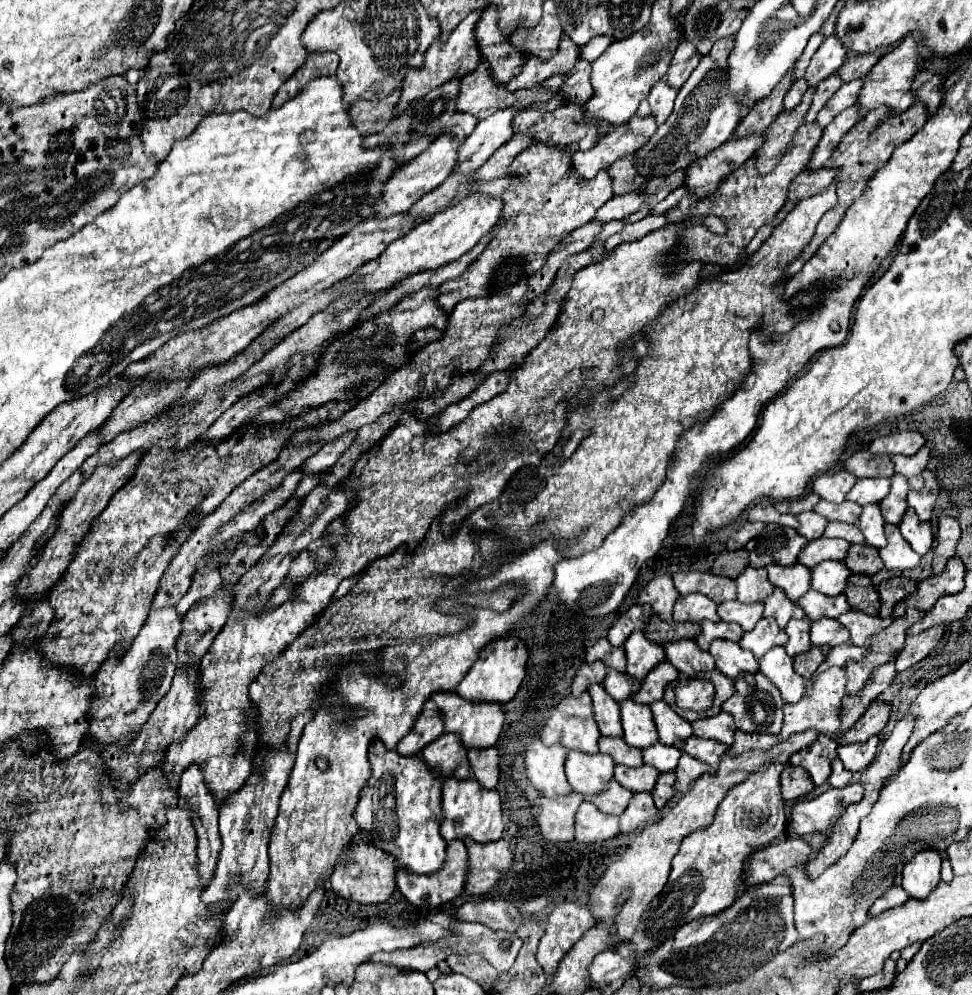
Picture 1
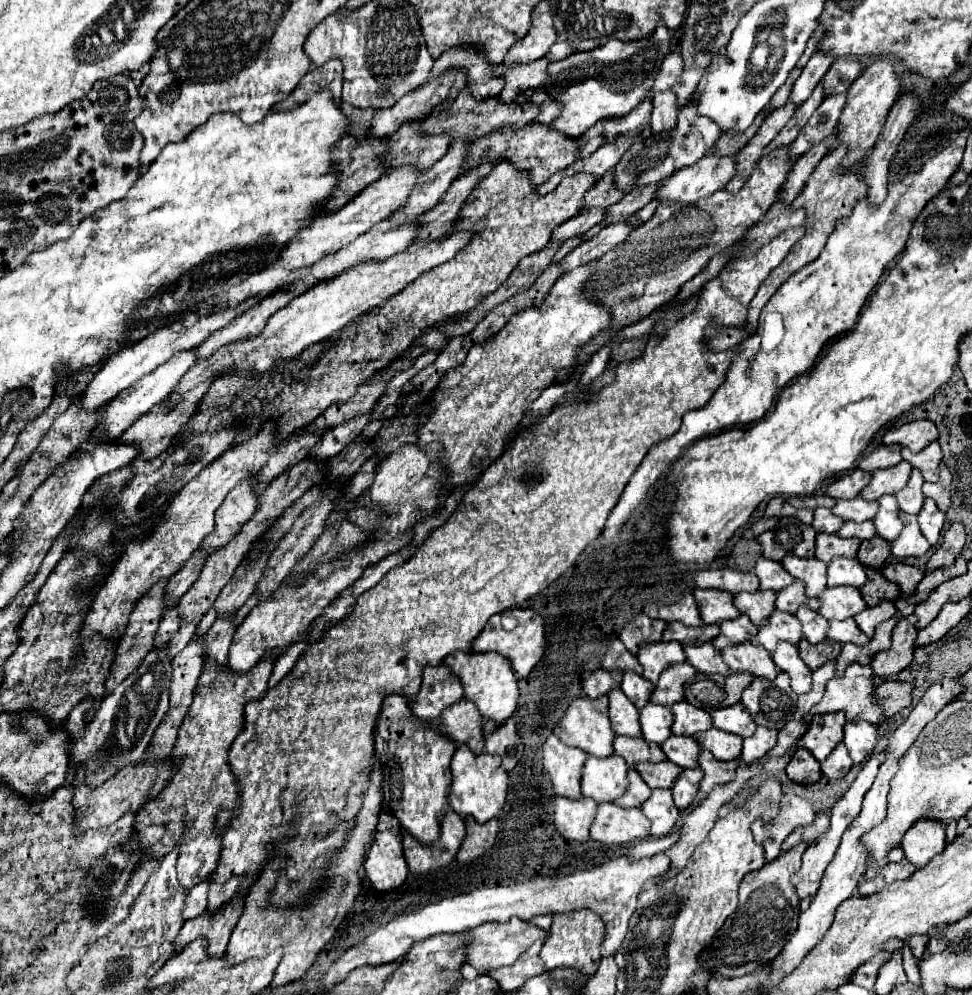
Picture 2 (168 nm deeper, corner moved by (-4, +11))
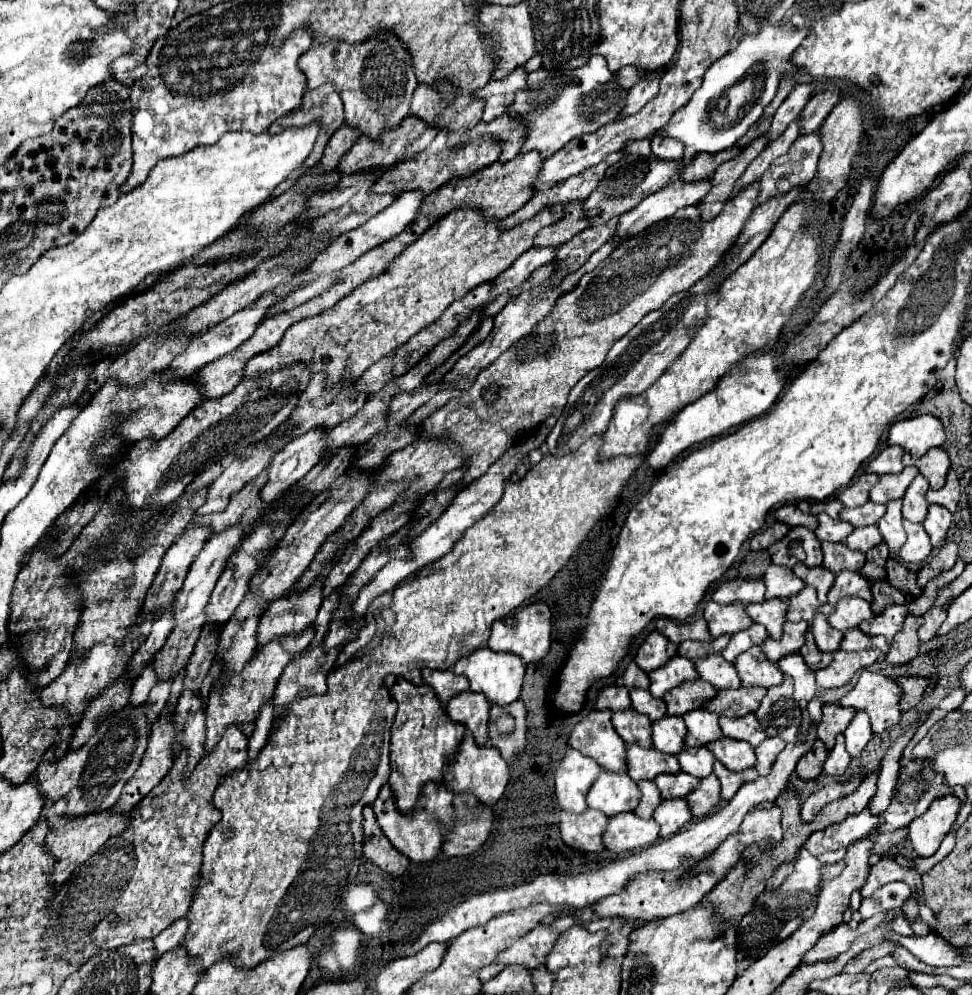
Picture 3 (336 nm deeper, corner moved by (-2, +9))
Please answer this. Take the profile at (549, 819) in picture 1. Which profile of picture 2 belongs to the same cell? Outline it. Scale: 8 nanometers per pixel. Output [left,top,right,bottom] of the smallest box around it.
[554,796,596,840]

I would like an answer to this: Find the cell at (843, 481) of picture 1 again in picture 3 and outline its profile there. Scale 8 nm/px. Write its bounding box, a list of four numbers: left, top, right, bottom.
[836,472,880,508]

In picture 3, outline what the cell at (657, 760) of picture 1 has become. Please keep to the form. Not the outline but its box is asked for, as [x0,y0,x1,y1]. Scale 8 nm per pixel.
[678,748,716,778]

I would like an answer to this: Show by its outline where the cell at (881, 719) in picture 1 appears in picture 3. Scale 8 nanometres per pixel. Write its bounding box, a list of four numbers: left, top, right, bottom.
[898,676,930,712]

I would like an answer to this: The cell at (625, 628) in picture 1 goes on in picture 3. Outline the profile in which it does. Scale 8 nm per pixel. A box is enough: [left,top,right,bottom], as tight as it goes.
[634,632,678,672]

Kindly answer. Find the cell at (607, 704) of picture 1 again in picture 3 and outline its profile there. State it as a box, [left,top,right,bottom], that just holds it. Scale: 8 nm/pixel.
[612,710,652,748]

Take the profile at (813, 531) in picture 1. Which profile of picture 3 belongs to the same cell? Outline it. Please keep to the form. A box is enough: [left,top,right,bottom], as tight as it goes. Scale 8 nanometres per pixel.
[816,514,854,542]

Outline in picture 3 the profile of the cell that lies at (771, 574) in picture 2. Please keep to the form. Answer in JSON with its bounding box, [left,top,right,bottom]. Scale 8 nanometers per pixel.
[764,564,806,600]

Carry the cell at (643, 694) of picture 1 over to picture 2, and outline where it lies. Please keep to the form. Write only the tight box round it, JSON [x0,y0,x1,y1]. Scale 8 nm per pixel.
[650,662,696,706]

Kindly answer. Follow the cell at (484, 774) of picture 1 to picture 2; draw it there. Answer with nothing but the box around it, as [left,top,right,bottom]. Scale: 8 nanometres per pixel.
[484,718,522,772]

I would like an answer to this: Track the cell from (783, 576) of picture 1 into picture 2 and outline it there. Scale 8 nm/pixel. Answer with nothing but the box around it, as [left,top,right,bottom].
[780,556,826,598]

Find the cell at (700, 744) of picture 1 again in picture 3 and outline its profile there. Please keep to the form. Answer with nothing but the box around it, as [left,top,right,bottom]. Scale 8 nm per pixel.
[708,738,756,772]

